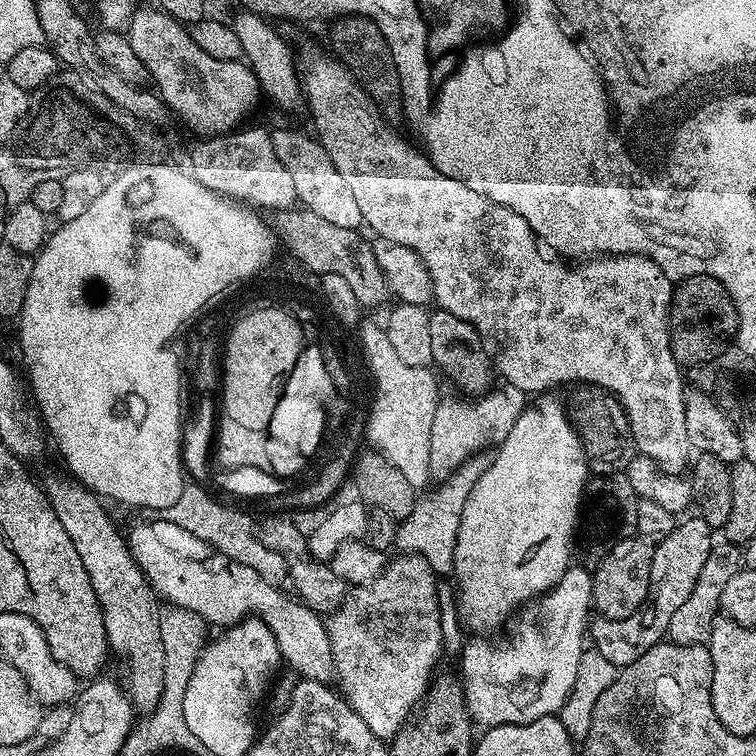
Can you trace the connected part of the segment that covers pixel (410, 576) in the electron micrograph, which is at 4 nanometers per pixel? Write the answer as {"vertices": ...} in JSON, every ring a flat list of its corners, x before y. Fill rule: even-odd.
{"vertices":[[396,554,387,561,380,576,368,584,355,585,335,612,327,617,330,650,336,667,334,676,337,681,340,679,339,691,356,711,358,718,370,726,377,740,388,742,397,736,428,695,428,686,437,671,435,668,440,652,445,651,437,587,438,577,426,558]]}

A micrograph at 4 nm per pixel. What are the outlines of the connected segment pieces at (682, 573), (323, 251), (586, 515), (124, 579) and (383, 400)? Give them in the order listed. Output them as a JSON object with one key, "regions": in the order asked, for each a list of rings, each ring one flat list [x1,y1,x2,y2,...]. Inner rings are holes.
{"regions":[[[692,514,684,519,677,523,668,537,655,545,650,566,648,598,644,605,634,610,630,618,596,618,591,621,591,647,598,654,602,654,602,658,607,658,617,670,625,668,630,662,638,662,638,658,642,658,646,650,650,650,667,637,671,616,681,608,686,598,690,598,691,592,694,591,694,582,698,582,698,574,714,543,714,529,699,514]],[[293,206,287,210,280,210,275,213,274,231,278,237,279,243,288,247,288,252,296,260,301,260,305,264,307,271,317,274,321,277,337,276,342,278,342,282,346,282,352,289,355,300,361,307,370,308,368,306,376,306,382,303,390,296,387,279,384,277,383,271,379,269,377,259,374,258,374,250,368,240,364,241,357,229,347,228,346,226,333,226,331,222,326,222,326,218,318,218,318,214,309,212,303,206]],[[624,472,596,474,589,479,584,486,578,521,578,560,583,567,595,570,618,542,631,540,637,535,639,501,640,497]],[[68,478,68,481,43,481,42,487,52,504,54,514,58,514,58,522,62,522,66,534,70,534,90,574,90,582,104,612,109,649,124,659,122,684,132,701,133,709,140,711,141,708,140,712,147,714,166,696,166,650,162,646,161,609,156,608,158,598,149,587,144,572,136,564,125,533,120,533,108,521,101,497,72,478]],[[403,362,396,364,396,368,380,368,380,384,384,384,384,388,380,388,380,400,376,400,371,427,366,431,366,440,398,469,406,482,420,490,430,480,430,426,434,426,434,410,440,405,442,393,436,385,437,373,431,367,404,368,405,365,406,362]]]}

